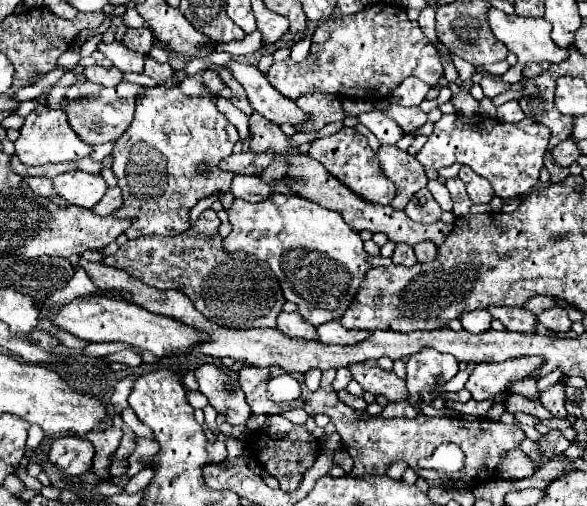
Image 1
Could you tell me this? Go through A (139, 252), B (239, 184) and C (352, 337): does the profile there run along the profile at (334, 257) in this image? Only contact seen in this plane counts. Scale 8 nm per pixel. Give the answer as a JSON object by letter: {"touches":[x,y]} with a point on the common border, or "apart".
{"A":{"touches":[260,260]},"B":{"touches":[256,201]},"C":{"touches":[327,321]}}

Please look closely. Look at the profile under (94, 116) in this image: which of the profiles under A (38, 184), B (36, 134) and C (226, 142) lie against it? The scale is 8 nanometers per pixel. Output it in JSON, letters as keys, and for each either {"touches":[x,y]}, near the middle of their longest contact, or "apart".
{"A":"apart","B":{"touches":[73,129]},"C":{"touches":[132,117]}}

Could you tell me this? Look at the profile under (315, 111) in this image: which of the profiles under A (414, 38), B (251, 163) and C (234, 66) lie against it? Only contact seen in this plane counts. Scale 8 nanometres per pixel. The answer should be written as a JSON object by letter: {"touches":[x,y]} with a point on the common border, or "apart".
{"A":{"touches":[319,92]},"B":"apart","C":{"touches":[301,111]}}

